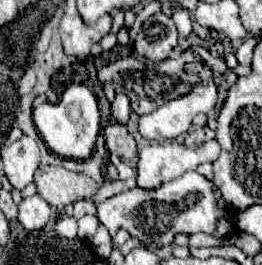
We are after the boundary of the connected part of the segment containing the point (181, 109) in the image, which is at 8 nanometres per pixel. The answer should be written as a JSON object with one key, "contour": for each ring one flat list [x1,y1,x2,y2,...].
{"contour":[[194,61,194,63,184,63,182,69,186,73,194,73,198,81,192,85,192,89,188,93,170,99,168,103,160,105,158,109,154,109,148,115,142,115,140,121,138,121,138,131,142,133,142,137,146,137,150,141,158,141,158,143,176,139,176,137,184,135,190,129,192,119,198,113,210,113,216,107,216,101,218,101,218,85,214,83,214,71,212,71,212,67,206,61]]}

